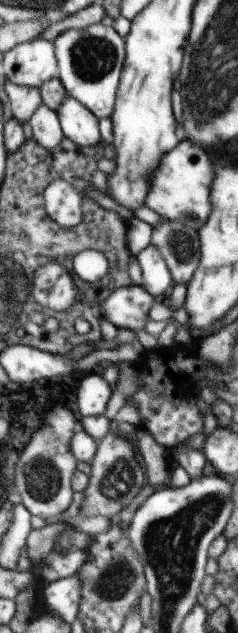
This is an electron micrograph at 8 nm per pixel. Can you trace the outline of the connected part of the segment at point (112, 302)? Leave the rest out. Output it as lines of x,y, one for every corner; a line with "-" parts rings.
140,285
116,288
108,299
102,301
100,313
117,329
133,331
136,335
136,344
145,351
156,345
157,338
148,334
145,325
148,322
149,311
155,303
155,297
150,295

